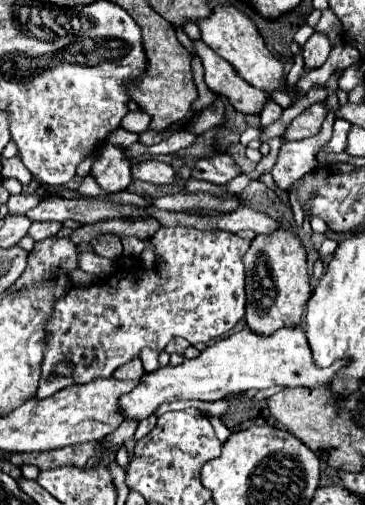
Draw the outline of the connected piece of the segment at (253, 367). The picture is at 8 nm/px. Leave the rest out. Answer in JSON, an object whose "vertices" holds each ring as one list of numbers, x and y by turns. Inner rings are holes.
{"vertices":[[283,327,273,335,259,335,249,329,237,331,225,339,215,341,195,359,185,359,177,367,161,367,153,373,141,377,141,383,127,395,119,399,119,409,127,421,141,421,155,413,161,403,197,399,197,401,219,401,235,393,245,393,249,389,269,389,269,387,321,387,327,385,341,369,349,365,349,359,339,359,331,367,317,367,305,337,303,327]]}

